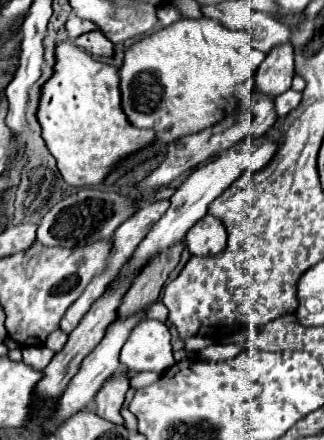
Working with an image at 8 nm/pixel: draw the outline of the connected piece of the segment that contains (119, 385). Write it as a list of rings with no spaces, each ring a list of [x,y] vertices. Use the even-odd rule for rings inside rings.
[[[114,372],[104,386],[98,390],[96,394],[96,414],[100,414],[102,418],[116,422],[116,424],[124,424],[122,416],[120,416],[120,406],[124,402],[124,396],[128,392],[128,374],[126,372]]]

